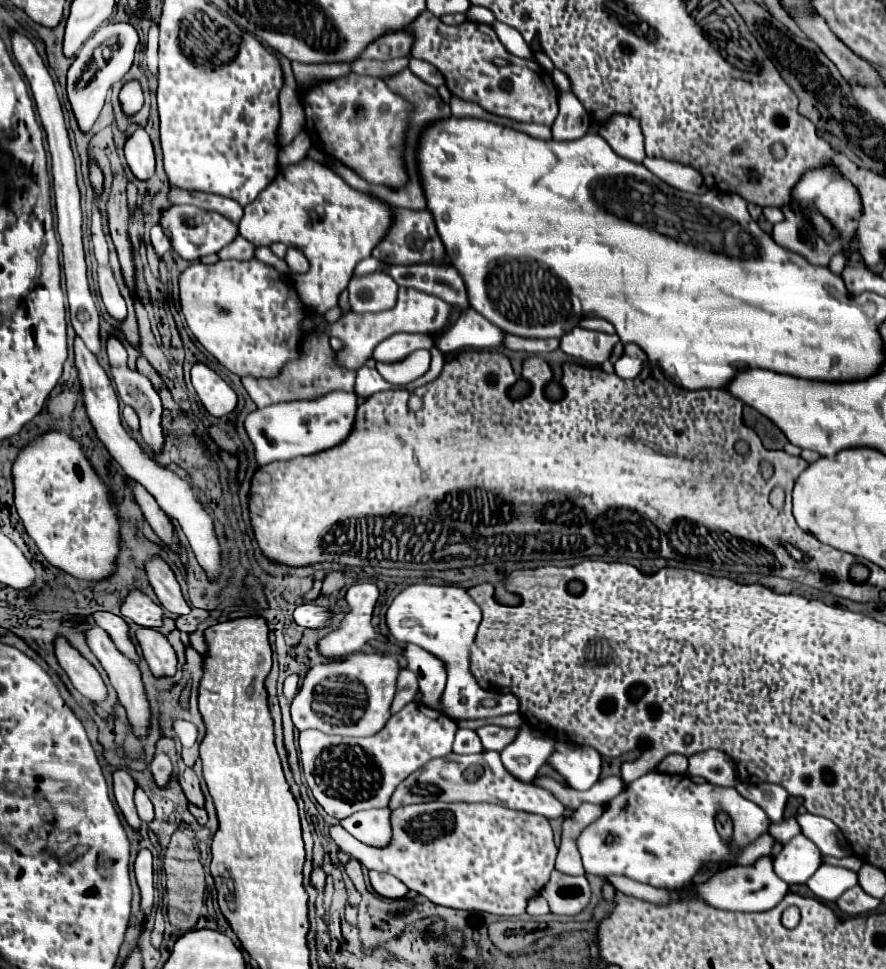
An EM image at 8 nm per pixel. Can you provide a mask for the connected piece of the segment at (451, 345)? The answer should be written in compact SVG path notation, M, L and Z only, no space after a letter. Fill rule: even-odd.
M474 309L460 313L456 325L438 339L438 349L448 355L458 349L498 349L502 347L502 331L480 317Z

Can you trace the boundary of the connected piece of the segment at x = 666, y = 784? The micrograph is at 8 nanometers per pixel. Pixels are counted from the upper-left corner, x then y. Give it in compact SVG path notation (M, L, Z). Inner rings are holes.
M652 771L614 797L604 815L590 823L576 839L584 871L590 875L626 875L640 883L662 889L690 885L704 863L734 863L728 845L720 839L714 823L718 813L734 815L734 847L746 847L760 833L768 831L768 817L758 805L740 797L732 787L692 783L686 775L666 775Z

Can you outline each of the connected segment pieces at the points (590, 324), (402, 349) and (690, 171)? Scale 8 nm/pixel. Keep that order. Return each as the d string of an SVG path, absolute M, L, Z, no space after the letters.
M582 319L580 321L580 327L584 327L584 329L592 329L592 331L604 331L604 333L614 333L614 327L612 327L612 323L608 323L608 321L604 321L604 319Z
M398 333L398 335L382 341L372 351L372 359L382 361L382 363L396 363L396 361L402 361L404 357L408 357L410 353L414 353L418 349L430 349L432 345L434 345L434 341L426 339L420 333Z
M650 157L644 159L644 165L656 177L666 181L670 187L676 187L688 193L704 194L708 191L702 175L694 167L688 167L676 161L668 161L668 159L650 159Z

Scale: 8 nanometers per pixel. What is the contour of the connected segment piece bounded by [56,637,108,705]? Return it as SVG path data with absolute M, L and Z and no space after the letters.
M62 637L56 639L56 657L60 667L68 673L72 685L94 705L102 703L106 695L106 685L100 673Z

